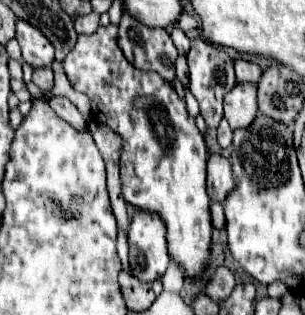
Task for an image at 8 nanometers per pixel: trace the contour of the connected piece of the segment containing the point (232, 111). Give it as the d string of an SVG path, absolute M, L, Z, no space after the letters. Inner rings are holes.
M236 84L224 100L224 118L232 130L248 128L256 118L256 84Z

